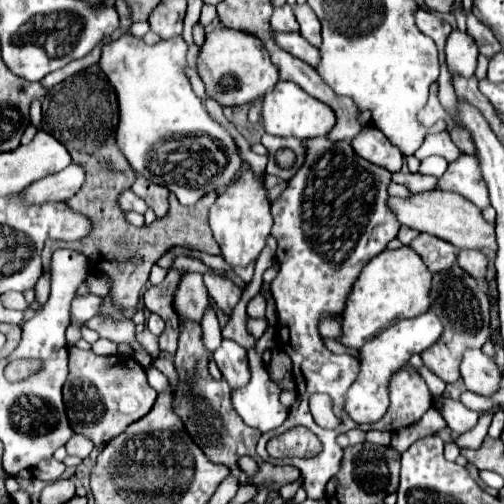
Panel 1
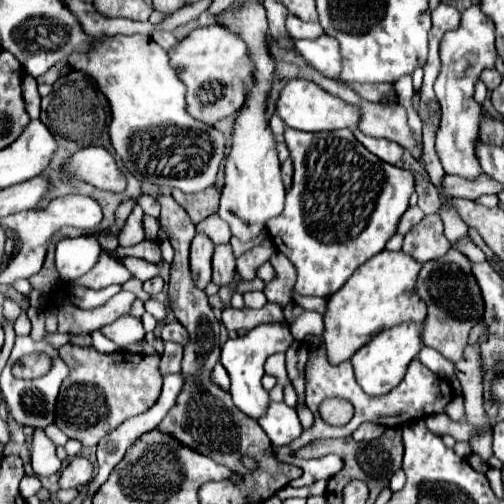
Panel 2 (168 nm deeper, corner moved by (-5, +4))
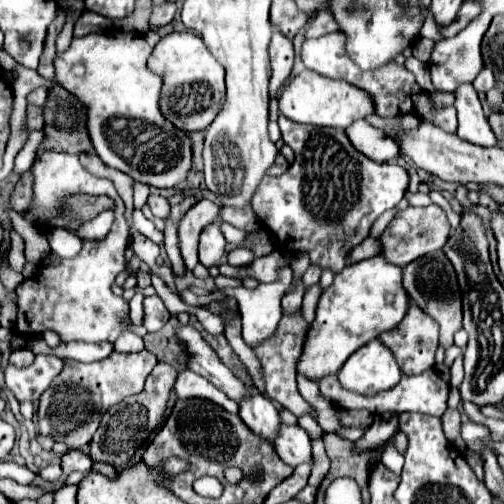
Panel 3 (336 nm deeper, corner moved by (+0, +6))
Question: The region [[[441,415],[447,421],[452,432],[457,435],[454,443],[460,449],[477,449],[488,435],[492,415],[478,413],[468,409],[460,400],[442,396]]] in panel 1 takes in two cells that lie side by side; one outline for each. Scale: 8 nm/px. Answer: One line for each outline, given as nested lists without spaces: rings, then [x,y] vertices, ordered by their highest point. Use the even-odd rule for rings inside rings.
[[[449,395],[442,397],[440,414],[443,415],[455,435],[462,435],[474,428],[480,418],[480,413],[468,409],[460,400],[449,398]]]
[[[482,413],[474,428],[471,428],[468,432],[464,432],[462,435],[455,436],[453,440],[454,443],[460,447],[460,449],[477,449],[483,443],[483,439],[488,435],[491,419],[492,415],[489,413]]]

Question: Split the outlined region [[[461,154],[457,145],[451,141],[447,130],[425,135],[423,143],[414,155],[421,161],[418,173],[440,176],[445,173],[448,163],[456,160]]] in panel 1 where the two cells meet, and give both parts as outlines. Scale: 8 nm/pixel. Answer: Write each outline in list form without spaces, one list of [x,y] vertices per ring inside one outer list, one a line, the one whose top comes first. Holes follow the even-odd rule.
[[[443,131],[438,133],[428,133],[425,135],[423,143],[419,146],[419,149],[415,151],[417,159],[424,160],[427,157],[437,155],[443,157],[446,162],[453,162],[456,160],[461,151],[457,148],[457,145],[451,141],[449,131]]]
[[[433,155],[425,158],[424,160],[420,160],[421,164],[419,164],[418,173],[423,175],[436,175],[440,176],[445,173],[445,169],[447,169],[448,162],[445,161],[443,157]]]

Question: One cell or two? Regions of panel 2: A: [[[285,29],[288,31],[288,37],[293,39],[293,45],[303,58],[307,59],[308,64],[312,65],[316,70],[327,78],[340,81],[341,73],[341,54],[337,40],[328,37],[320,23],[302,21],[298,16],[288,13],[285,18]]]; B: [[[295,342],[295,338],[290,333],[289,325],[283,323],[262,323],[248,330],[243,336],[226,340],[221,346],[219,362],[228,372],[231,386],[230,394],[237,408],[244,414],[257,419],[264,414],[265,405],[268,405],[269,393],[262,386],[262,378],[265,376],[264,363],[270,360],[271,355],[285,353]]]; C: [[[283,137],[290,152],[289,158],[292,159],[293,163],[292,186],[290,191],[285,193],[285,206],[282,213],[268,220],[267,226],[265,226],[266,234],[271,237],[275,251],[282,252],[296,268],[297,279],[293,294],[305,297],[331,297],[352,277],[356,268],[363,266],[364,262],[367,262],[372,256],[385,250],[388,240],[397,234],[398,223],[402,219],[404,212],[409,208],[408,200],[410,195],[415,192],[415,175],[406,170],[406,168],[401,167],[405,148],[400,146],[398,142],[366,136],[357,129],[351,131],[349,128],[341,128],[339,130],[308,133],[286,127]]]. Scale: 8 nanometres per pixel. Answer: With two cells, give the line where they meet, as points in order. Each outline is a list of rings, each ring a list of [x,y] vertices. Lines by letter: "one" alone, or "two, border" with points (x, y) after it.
A: two, border (323, 33), (317, 37), (299, 38), (293, 42)
B: one
C: two, border (353, 131), (353, 135), (369, 151), (383, 161), (400, 166)

